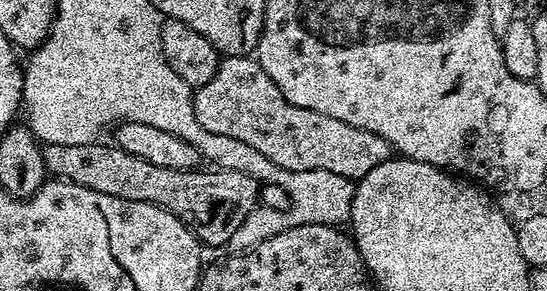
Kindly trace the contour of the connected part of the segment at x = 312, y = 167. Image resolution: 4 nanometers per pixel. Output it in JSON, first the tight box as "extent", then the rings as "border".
{"extent":[192,56,394,179],"border":[[[251,56],[224,57],[216,74],[201,89],[192,94],[194,115],[206,131],[214,135],[230,135],[266,155],[270,163],[290,171],[334,171],[359,179],[365,177],[378,163],[389,160],[394,150],[374,131],[362,131],[362,127],[350,127],[342,119],[330,119],[330,115],[318,115],[318,111],[306,111],[306,107],[294,107],[282,91],[262,71],[259,61]]]}

